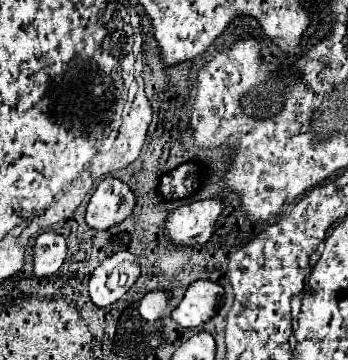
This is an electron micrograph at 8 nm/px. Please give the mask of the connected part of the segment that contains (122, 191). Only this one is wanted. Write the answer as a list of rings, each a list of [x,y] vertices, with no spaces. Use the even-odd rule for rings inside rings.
[[[106,178],[92,194],[86,208],[86,222],[96,230],[108,230],[122,222],[134,206],[134,194],[118,178]]]

